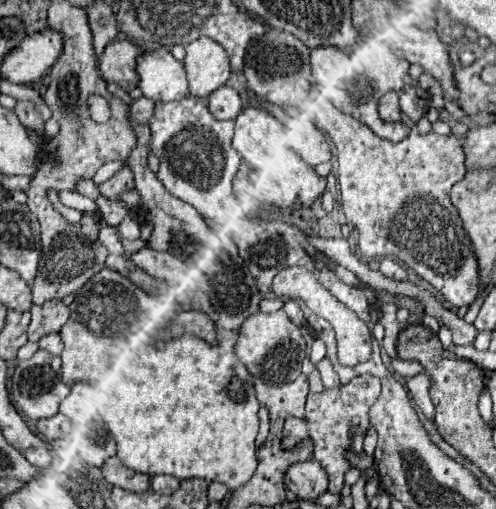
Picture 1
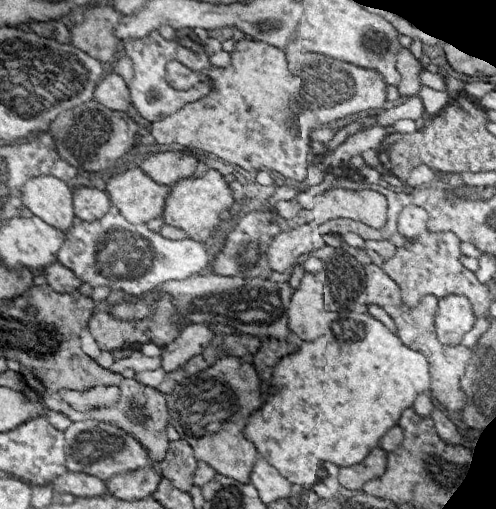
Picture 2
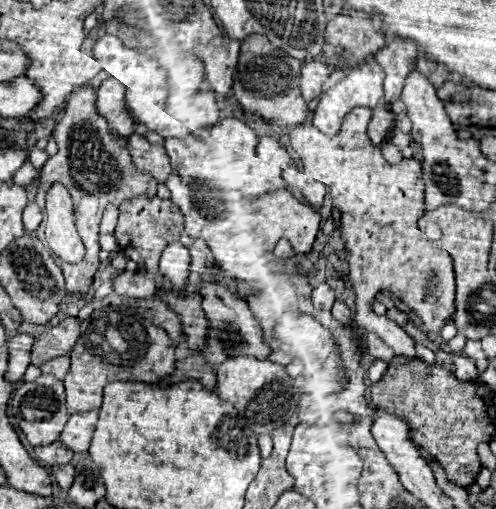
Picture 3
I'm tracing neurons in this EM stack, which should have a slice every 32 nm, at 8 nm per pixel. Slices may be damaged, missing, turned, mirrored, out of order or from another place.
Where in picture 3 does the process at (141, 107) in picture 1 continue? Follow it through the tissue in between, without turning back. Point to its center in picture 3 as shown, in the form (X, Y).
(151, 160)

